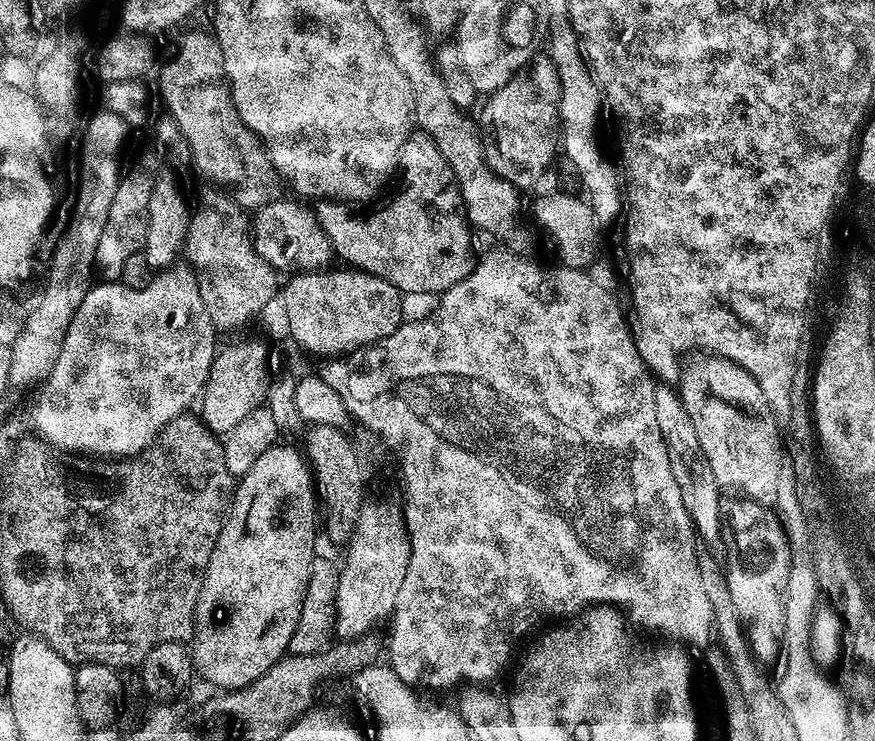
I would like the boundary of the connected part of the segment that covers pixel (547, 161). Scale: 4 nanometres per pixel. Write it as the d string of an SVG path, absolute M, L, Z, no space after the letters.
M540 54L526 69L515 74L506 86L500 87L487 99L489 102L482 116L482 122L486 126L484 156L495 176L508 181L518 190L525 190L524 188L532 187L547 172L560 148L560 96L560 75L557 73L556 64L549 55Z

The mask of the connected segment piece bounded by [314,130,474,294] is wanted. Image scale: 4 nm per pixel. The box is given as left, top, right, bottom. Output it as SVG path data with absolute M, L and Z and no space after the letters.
M419 130L402 146L396 167L396 185L371 206L355 212L347 203L322 200L315 205L314 219L332 243L333 253L348 263L345 265L390 282L401 294L445 292L469 276L474 267L473 233L462 211L460 186L442 158L442 150Z

